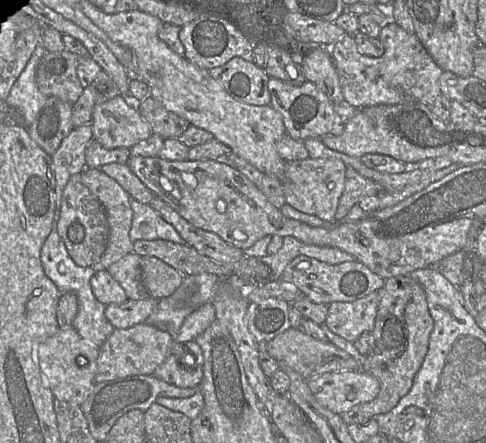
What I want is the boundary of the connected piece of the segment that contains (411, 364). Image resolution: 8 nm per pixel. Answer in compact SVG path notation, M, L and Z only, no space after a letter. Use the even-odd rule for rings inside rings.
M409 275L385 279L383 287L376 292L379 305L375 326L371 332L374 337L374 347L372 352L362 359L361 370L379 380L380 391L374 400L357 405L348 413L341 415L347 426L376 419L377 416L386 414L397 406L412 387L414 377L427 354L434 326L425 292Z

